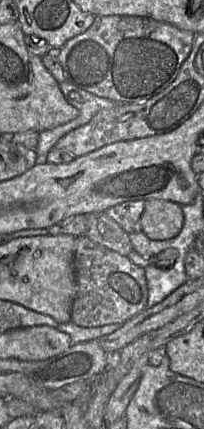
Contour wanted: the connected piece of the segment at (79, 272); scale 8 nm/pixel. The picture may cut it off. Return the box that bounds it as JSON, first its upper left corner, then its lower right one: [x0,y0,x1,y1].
[71,236,148,327]

